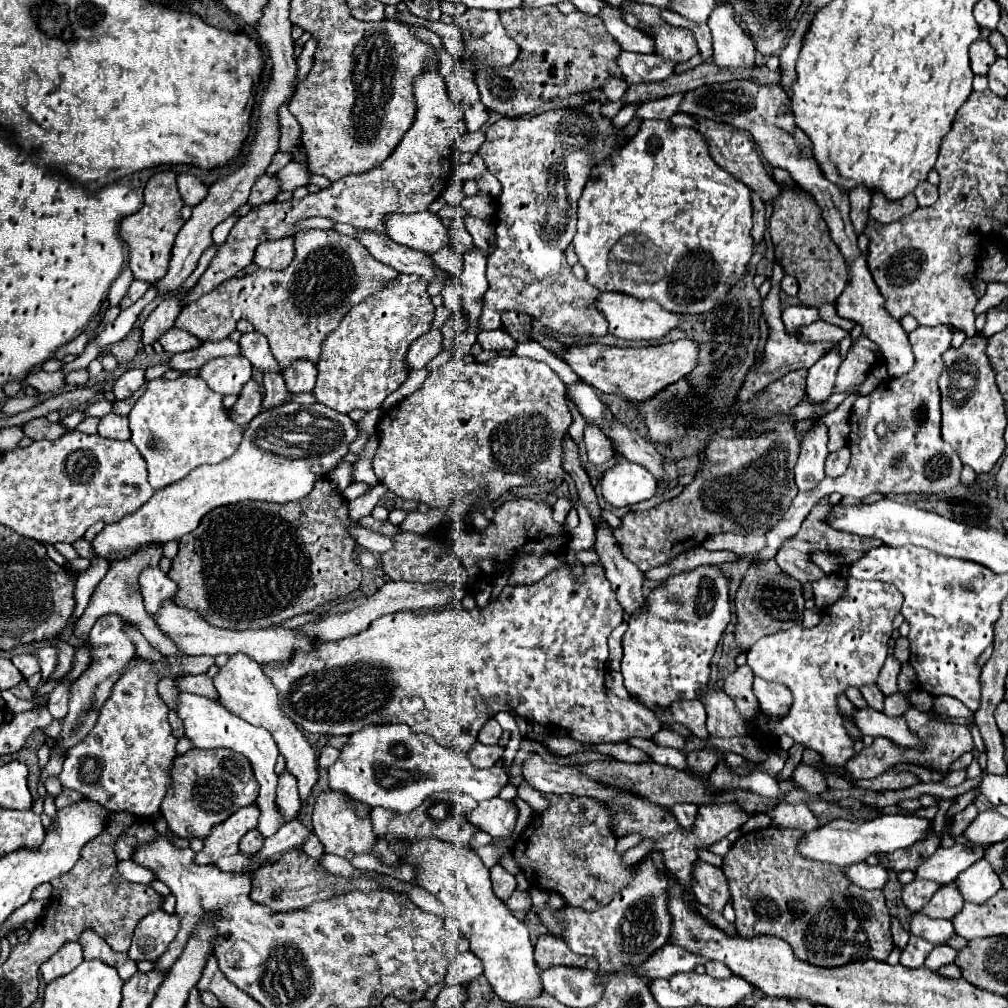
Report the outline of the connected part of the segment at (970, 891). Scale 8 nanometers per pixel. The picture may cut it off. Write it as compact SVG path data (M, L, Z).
M982 859L978 863L974 863L972 867L968 867L966 871L962 871L956 879L962 895L966 901L972 903L986 903L992 895L998 893L998 889L1002 889L1002 881L1000 877L994 873L992 865Z

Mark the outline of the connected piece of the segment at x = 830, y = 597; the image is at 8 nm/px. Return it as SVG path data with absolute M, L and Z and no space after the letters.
M840 574L825 576L812 584L815 606L819 610L834 604L846 590L845 579Z

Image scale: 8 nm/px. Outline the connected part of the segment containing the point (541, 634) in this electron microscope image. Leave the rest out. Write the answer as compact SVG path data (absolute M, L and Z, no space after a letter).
M564 563L560 567L556 567L554 571L550 571L544 579L536 581L534 585L506 585L502 589L502 593L488 603L484 609L474 607L472 611L468 609L442 609L442 611L400 611L400 613L390 613L384 615L380 619L376 619L372 623L372 627L364 629L358 635L352 635L348 639L340 639L336 643L322 643L316 651L312 653L296 653L290 661L288 667L264 667L264 673L272 679L272 683L278 687L280 691L280 699L282 699L282 709L284 713L298 723L304 731L308 733L316 733L316 735L352 735L368 725L384 725L384 723L406 723L414 733L426 733L430 737L436 739L436 743L446 745L446 747L454 747L460 749L464 753L470 753L474 743L476 743L476 735L482 729L482 725L496 713L506 711L514 717L522 717L526 721L534 721L548 727L558 727L558 729L566 729L570 731L570 737L580 741L580 743L588 743L588 745L596 745L596 743L624 743L630 737L642 737L642 739L652 739L662 725L658 723L658 719L654 717L652 711L648 711L646 707L638 705L636 701L624 701L616 695L610 695L610 691L604 687L604 675L606 675L606 659L608 659L608 645L606 639L612 633L614 627L618 627L622 623L622 607L616 601L616 593L612 591L606 575L604 575L604 567L600 563L592 563L592 565L584 565L584 571L578 579L570 577L570 567Z

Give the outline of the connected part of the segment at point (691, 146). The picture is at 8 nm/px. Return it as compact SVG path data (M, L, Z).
M654 119L654 121L642 121L638 133L624 145L620 151L612 153L608 159L592 171L592 179L586 183L580 203L578 203L578 223L576 223L576 235L574 235L574 249L578 255L580 265L586 269L586 281L600 291L614 291L632 295L636 299L656 299L666 311L684 313L684 315L700 315L706 311L712 311L716 303L720 303L730 287L744 275L746 263L750 261L754 247L752 247L752 203L750 203L750 191L748 187L740 185L728 171L722 167L716 167L714 159L710 157L706 139L696 131L688 127L676 127L668 119Z

